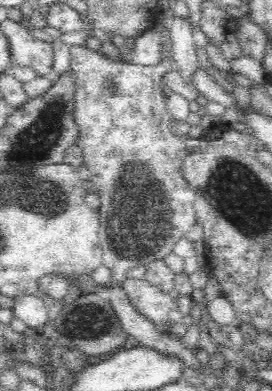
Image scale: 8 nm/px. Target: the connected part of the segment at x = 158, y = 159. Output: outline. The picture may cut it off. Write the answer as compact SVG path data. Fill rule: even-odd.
M167 17L161 24L162 56L158 64L144 66L141 64L125 63L115 60L109 52L91 51L80 44L70 45L71 79L73 82L74 110L72 118L77 128L76 146L83 152L83 164L90 175L90 180L98 191L102 200L102 208L98 208L100 216L99 241L103 250L103 265L109 270L109 286L105 293L114 312L118 315L124 330L134 336L139 344L156 349L163 353L176 353L190 368L202 368L198 365L195 352L188 349L180 338L172 339L168 332L162 331L144 315L138 313L134 305L122 289L122 282L127 278L127 272L133 266L145 265L154 259L164 259L175 243L186 236L192 226L196 224L197 214L193 207L196 191L184 181L181 176L183 160L190 151L184 145L186 137L172 133L171 124L174 122L164 108L165 94L160 84L162 76L176 68L173 59L173 43L170 33L171 22ZM106 79L116 81L116 92L109 92L103 86Z

